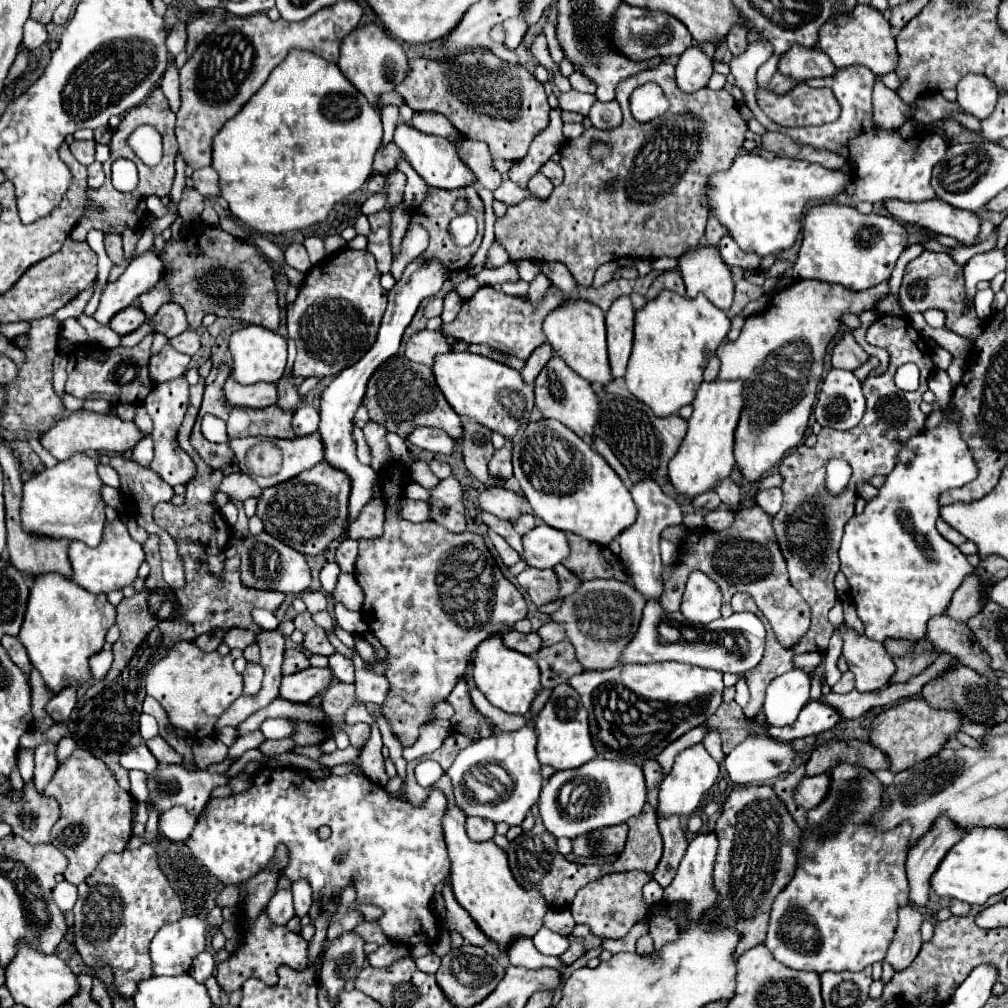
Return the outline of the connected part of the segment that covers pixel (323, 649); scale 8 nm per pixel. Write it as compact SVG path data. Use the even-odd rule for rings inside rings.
M305 611L305 613L297 615L293 621L295 621L295 627L299 627L301 633L303 633L303 647L305 647L307 651L319 653L319 655L331 655L331 653L335 653L333 645L331 645L329 639L327 639L325 629L321 629L321 627L311 619L311 613Z

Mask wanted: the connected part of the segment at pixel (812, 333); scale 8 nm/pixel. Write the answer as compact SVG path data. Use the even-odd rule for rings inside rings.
M801 279L793 287L775 293L765 313L747 317L741 335L733 343L723 343L717 349L721 361L717 379L743 379L743 411L735 429L735 459L739 473L749 485L757 489L759 479L771 471L789 449L803 443L823 373L825 347L839 327L837 317L873 309L887 291L887 283L857 293L839 285ZM793 343L795 351L777 351ZM759 423L765 427L759 429Z

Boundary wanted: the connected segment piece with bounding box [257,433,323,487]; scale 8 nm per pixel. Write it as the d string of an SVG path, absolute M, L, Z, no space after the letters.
M317 433L307 437L295 437L295 439L275 439L275 445L283 451L283 467L277 475L269 479L257 477L261 487L271 487L291 477L297 477L299 473L323 461L323 443Z

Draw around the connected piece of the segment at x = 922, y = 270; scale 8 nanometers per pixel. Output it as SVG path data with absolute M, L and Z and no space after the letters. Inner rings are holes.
M923 251L917 259L913 259L907 265L903 285L899 291L899 303L905 315L925 313L927 309L941 309L947 317L945 327L971 341L975 341L979 337L979 331L983 329L983 321L977 317L975 305L965 293L963 267L957 265L947 253Z

